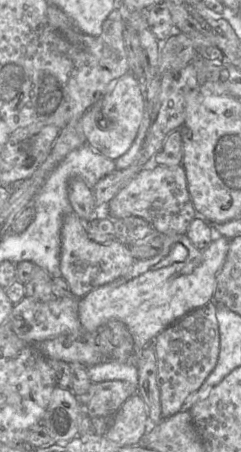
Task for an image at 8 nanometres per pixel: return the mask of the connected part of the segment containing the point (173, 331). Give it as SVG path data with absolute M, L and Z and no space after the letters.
M211 301L191 311L161 331L153 341L163 418L181 411L186 398L201 387L217 363L219 328L216 306L215 302Z

